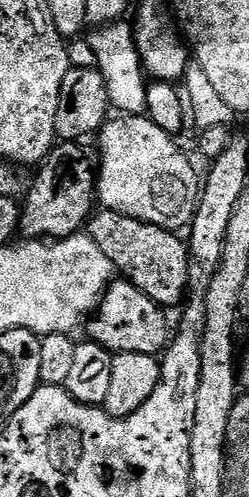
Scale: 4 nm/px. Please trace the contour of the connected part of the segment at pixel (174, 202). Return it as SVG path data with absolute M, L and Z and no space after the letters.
M114 115L103 124L98 137L98 153L102 156L96 165L96 197L101 208L111 209L153 225L171 224L170 220L181 211L190 197L190 184L194 181L194 169L190 161L178 150L171 134L164 132L146 115Z

